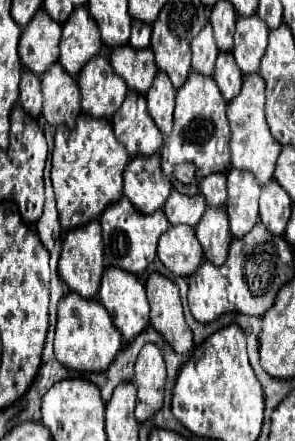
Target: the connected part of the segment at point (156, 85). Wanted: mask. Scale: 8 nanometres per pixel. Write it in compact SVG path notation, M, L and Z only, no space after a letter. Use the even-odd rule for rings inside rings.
M157 72L155 80L153 80L153 86L145 94L149 114L155 120L157 128L163 132L163 136L167 136L173 128L175 94L177 94L177 90L173 88L173 84L171 84L171 80L165 72Z

